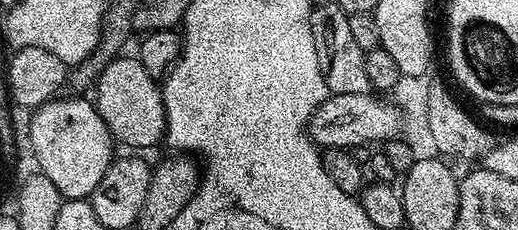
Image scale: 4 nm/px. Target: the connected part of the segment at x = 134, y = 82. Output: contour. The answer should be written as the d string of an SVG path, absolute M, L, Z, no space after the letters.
M121 54L109 62L94 81L94 103L117 145L125 144L128 150L152 148L159 140L161 143L165 139L164 93L157 77L152 76L146 66L142 66L139 58L128 55Z

